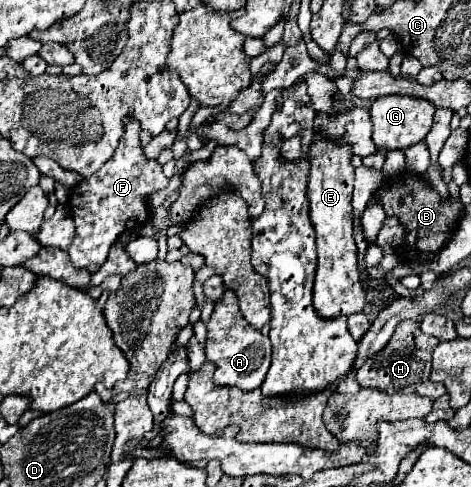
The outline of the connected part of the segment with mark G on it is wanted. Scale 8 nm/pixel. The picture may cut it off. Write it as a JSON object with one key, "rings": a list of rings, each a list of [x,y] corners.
{"rings":[[[385,95],[373,101],[369,113],[373,121],[373,143],[379,149],[393,151],[393,149],[407,149],[425,139],[433,123],[435,107],[425,99],[417,99],[409,95]]]}

